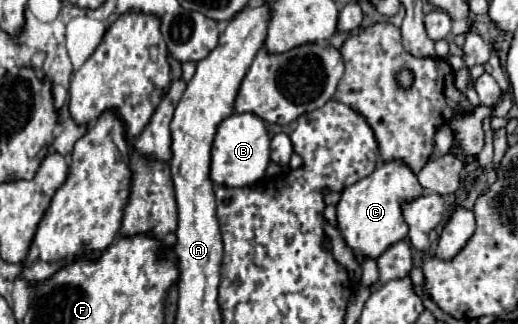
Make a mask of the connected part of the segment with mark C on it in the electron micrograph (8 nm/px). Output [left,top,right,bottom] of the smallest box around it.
[336,159,424,259]

